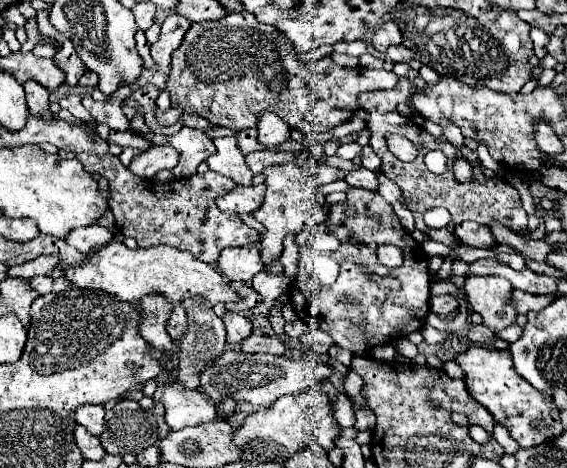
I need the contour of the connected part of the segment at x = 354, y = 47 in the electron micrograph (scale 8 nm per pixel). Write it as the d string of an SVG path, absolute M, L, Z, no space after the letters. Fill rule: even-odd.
M355 40L353 42L339 42L334 45L334 51L360 57L361 54L365 54L365 42L361 42L361 40Z

